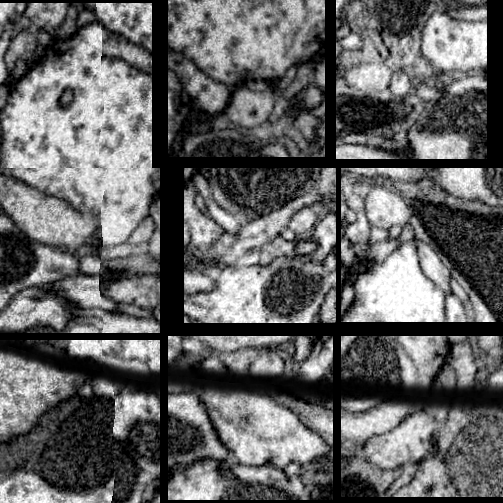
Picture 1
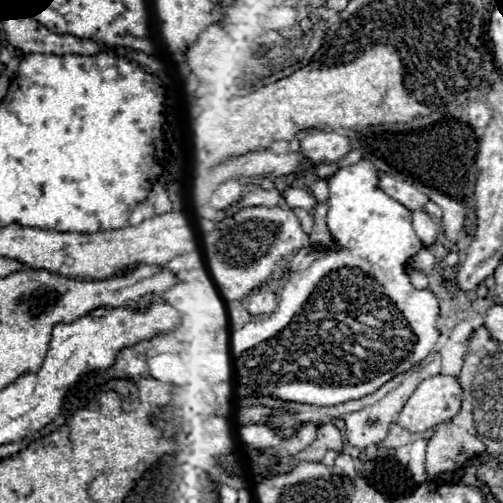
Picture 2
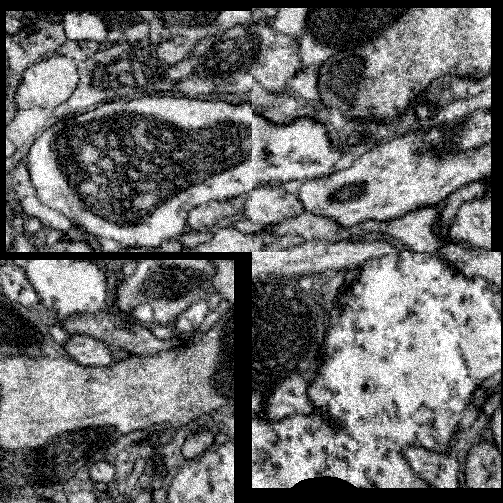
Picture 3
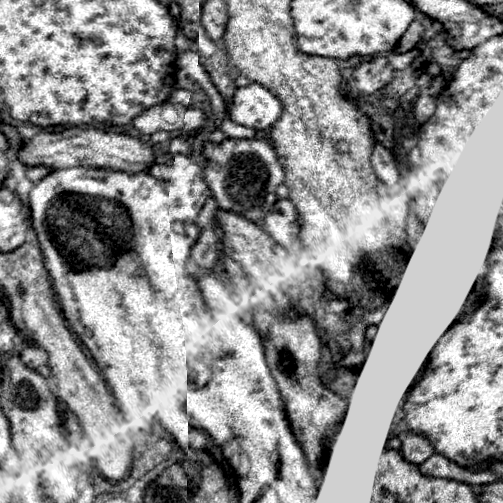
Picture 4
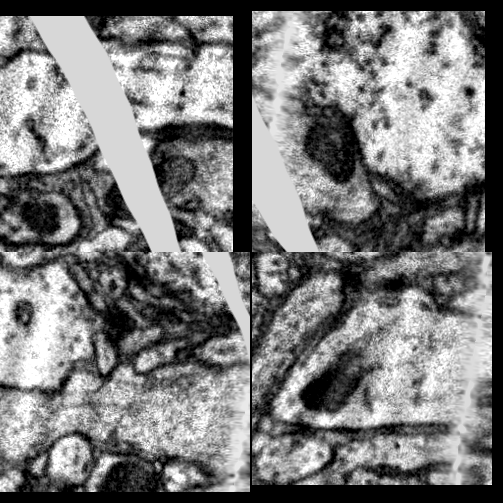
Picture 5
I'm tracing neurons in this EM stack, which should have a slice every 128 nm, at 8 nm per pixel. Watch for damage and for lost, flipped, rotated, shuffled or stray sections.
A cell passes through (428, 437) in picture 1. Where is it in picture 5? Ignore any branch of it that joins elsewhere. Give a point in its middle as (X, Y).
(289, 459)

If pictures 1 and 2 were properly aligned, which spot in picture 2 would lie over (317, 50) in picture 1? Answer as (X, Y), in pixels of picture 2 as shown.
(214, 0)

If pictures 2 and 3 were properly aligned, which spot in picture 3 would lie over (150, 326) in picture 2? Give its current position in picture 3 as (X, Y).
(340, 183)

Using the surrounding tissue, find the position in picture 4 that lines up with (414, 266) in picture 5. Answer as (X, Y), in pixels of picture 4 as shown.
(206, 213)

